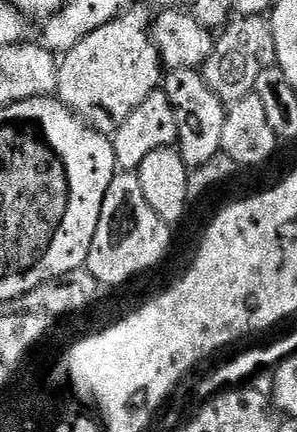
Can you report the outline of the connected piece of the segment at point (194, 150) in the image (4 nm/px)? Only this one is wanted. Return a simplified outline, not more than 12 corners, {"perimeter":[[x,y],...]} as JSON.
{"perimeter":[[170,69],[163,92],[177,113],[189,167],[221,152],[227,112],[204,72]]}

